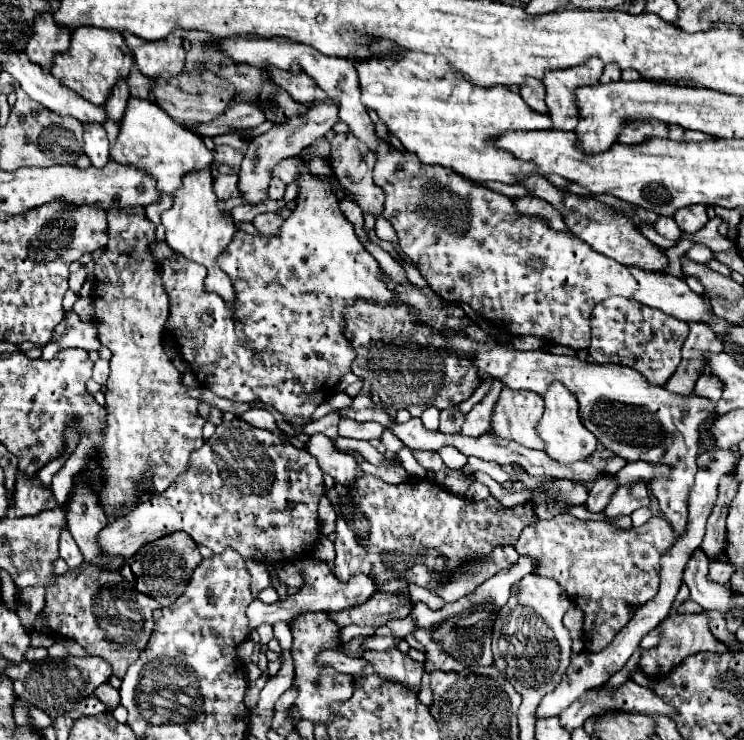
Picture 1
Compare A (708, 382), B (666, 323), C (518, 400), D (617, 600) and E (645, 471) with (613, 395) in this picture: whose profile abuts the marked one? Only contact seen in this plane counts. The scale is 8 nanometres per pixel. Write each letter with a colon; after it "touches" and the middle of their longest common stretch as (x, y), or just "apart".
A: touches (704, 398)
B: touches (630, 368)
C: touches (523, 389)
D: touches (670, 526)
E: touches (653, 464)

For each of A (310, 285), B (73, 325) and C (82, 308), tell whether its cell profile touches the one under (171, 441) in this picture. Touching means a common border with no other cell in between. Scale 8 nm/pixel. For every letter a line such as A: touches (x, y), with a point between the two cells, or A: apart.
A: touches (165, 291)
B: touches (97, 334)
C: touches (94, 309)

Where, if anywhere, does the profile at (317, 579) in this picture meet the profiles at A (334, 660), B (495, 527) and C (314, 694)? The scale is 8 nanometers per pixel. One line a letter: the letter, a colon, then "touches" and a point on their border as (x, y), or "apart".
A: apart
B: touches (353, 576)
C: touches (307, 612)

